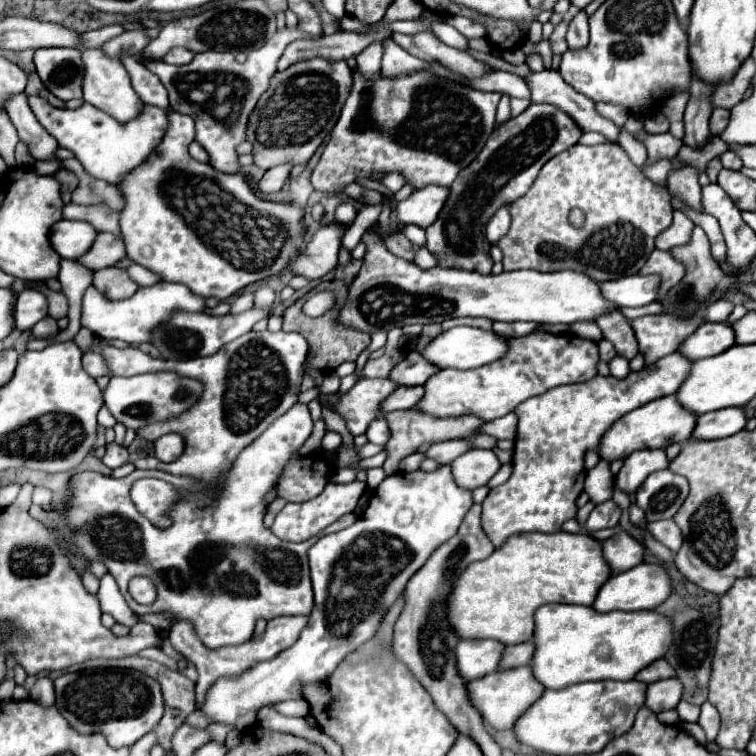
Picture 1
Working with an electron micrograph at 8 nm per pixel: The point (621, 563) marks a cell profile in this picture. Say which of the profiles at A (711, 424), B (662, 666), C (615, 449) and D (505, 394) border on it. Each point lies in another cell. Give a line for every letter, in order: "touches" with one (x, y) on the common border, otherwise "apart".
A: apart
B: apart
C: apart
D: apart

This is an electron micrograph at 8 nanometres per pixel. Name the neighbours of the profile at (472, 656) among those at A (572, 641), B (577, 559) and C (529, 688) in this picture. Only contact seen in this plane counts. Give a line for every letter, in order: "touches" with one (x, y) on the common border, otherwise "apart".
A: apart
B: touches (485, 638)
C: touches (484, 675)

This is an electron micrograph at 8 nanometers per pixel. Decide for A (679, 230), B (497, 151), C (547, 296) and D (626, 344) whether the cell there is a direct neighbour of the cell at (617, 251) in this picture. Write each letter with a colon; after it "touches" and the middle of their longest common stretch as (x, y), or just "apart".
A: touches (664, 229)
B: touches (540, 170)
C: touches (555, 271)
D: apart

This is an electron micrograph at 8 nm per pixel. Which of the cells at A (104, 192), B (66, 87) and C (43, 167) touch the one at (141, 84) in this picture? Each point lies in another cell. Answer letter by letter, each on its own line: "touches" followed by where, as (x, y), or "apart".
A: apart
B: apart
C: apart

